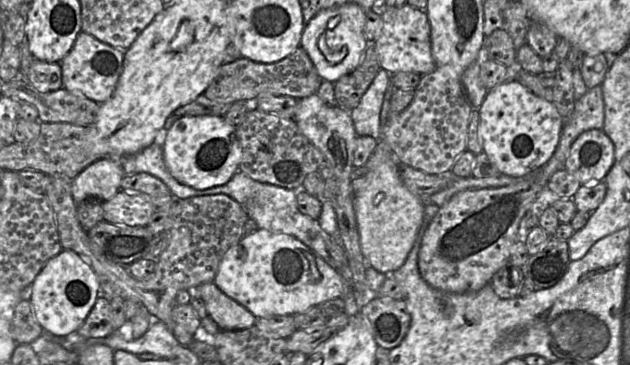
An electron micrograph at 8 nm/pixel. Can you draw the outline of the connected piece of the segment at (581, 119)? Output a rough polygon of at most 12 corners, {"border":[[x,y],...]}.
{"border":[[601,85],[575,100],[553,156],[539,167],[544,174],[564,168],[575,139],[603,129]]}

